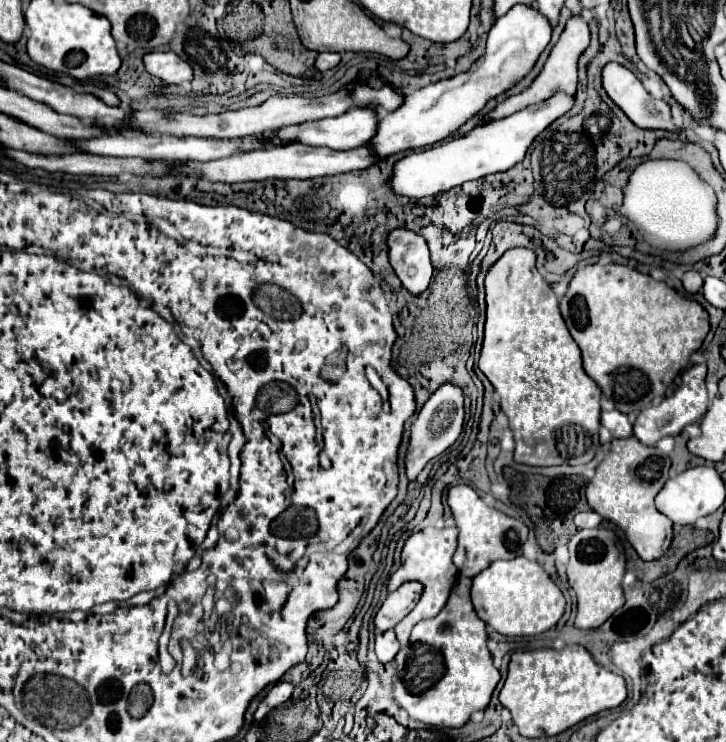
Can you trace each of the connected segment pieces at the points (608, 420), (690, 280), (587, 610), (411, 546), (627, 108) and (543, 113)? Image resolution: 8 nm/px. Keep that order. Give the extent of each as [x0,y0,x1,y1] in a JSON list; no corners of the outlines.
[[600,411,632,437],[682,271,704,293],[568,529,626,629],[386,527,458,645],[602,61,676,131],[390,93,574,199]]

